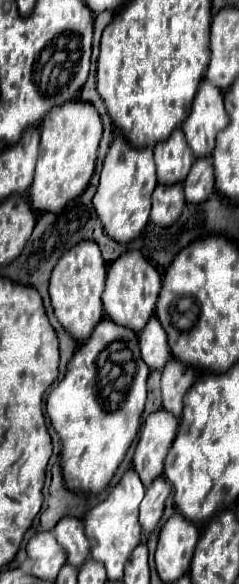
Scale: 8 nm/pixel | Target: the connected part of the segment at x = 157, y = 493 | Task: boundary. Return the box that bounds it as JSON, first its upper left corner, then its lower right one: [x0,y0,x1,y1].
[139,477,169,541]

